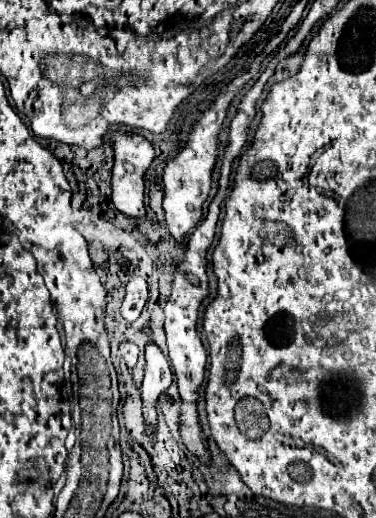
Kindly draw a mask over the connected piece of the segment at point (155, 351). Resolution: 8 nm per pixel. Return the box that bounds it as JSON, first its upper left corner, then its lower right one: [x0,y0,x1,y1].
[141,340,173,426]

